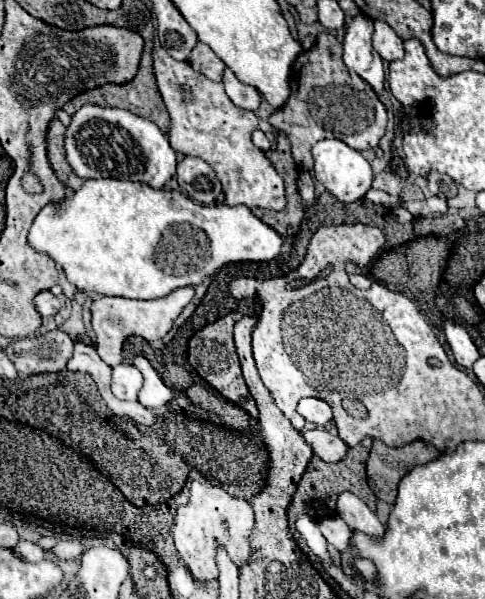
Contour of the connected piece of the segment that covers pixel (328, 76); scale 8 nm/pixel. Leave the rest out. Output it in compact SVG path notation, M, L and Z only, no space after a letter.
M329 33L317 35L317 43L303 51L291 71L291 95L281 109L269 115L269 123L275 131L287 133L291 141L291 153L301 169L313 167L311 149L317 141L325 137L335 137L345 141L357 151L375 149L379 139L385 135L387 111L379 101L377 93L363 81L357 73L351 75L341 59L343 45Z

